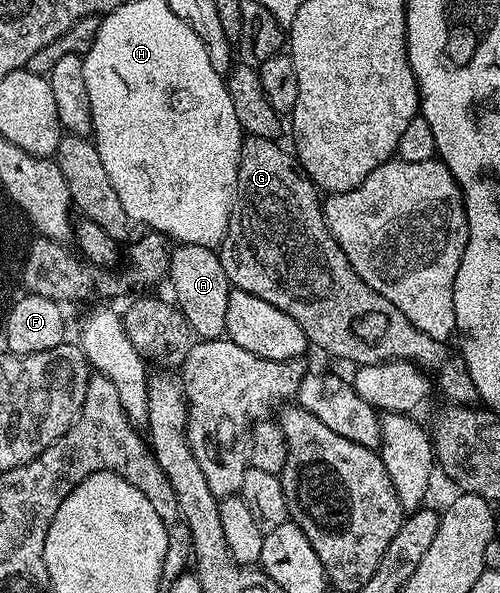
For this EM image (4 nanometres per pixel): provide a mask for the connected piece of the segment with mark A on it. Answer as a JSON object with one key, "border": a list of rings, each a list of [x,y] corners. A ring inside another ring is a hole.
{"border":[[[177,243],[168,254],[166,280],[172,283],[172,292],[176,295],[174,303],[188,320],[189,329],[201,340],[221,339],[225,335],[230,285],[217,253],[206,246]]]}

